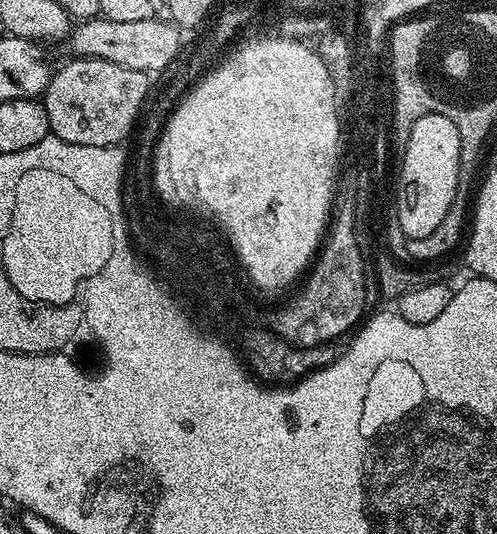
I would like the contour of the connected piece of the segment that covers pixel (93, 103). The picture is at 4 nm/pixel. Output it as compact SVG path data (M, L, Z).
M72 58L69 59L69 61L69 64L64 64L60 69L56 68L55 71L51 73L51 80L42 95L42 103L46 110L46 118L48 119L48 131L51 135L57 136L62 142L70 142L71 144L77 144L78 146L109 147L112 141L119 140L119 138L124 136L124 133L128 131L129 125L134 128L137 127L138 118L136 115L139 114L140 107L143 106L144 99L148 96L148 80L150 80L149 73L139 72L134 69L125 71L123 68L115 68L114 62L95 60L94 58Z

